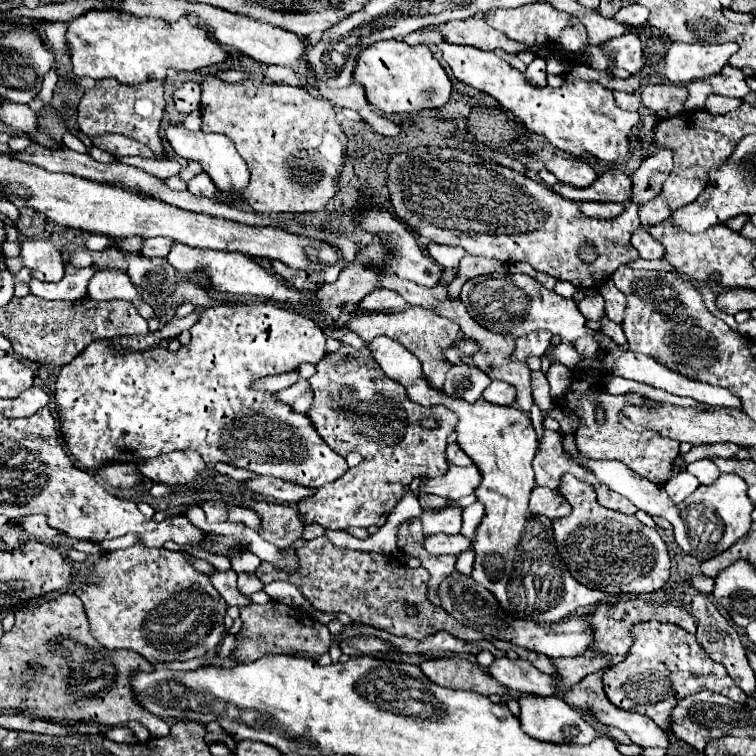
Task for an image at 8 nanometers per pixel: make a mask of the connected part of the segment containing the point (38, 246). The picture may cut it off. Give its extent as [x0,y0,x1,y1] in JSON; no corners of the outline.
[22,238,64,282]

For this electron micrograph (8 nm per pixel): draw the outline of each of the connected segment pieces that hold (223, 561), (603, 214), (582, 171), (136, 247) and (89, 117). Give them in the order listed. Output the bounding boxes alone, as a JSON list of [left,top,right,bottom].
[[181,545,231,571],[578,202,624,218],[544,156,598,188],[109,236,144,253],[78,80,166,156]]

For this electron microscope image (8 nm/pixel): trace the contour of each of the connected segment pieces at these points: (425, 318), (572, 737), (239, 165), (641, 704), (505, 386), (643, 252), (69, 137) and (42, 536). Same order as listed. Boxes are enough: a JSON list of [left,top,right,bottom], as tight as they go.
[[348,306,458,388],[518,696,596,744],[166,124,250,192],[602,622,746,730],[482,380,516,404],[632,226,664,260],[62,132,88,153],[20,514,58,540]]

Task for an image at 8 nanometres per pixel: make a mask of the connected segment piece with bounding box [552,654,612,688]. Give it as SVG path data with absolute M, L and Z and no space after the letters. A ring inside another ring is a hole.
M584 654L584 656L576 656L576 658L556 658L552 662L558 670L558 676L560 676L564 688L578 684L588 674L594 674L594 672L600 672L600 670L606 670L612 666L612 662L600 654L594 654L594 656Z

